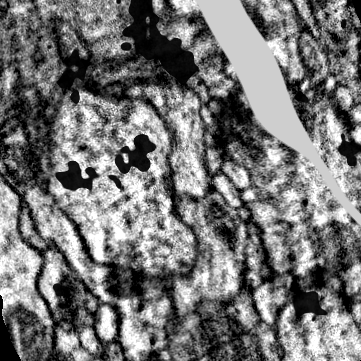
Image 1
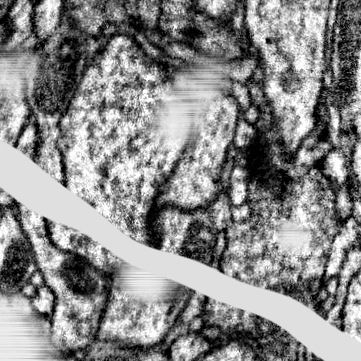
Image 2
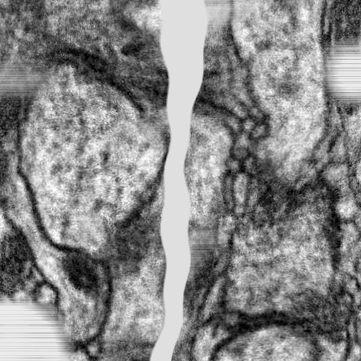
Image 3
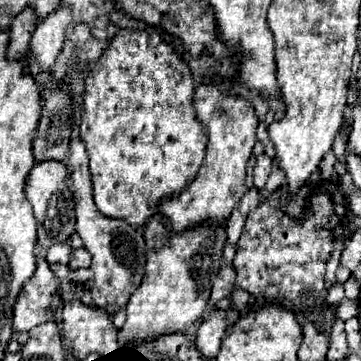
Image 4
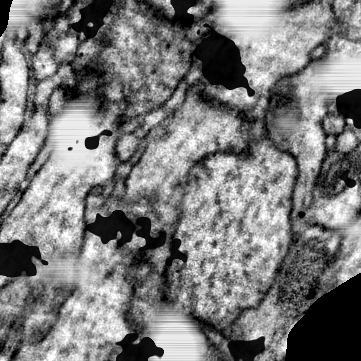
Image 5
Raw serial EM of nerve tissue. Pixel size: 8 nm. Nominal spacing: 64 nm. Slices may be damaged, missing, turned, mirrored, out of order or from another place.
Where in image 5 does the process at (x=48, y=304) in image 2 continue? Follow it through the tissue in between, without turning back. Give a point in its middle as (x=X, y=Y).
(x=333, y=124)

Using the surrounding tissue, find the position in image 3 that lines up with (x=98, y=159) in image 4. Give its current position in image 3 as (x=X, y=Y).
(x=43, y=192)

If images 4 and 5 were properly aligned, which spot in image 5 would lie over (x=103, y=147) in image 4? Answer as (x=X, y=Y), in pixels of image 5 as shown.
(x=272, y=221)

